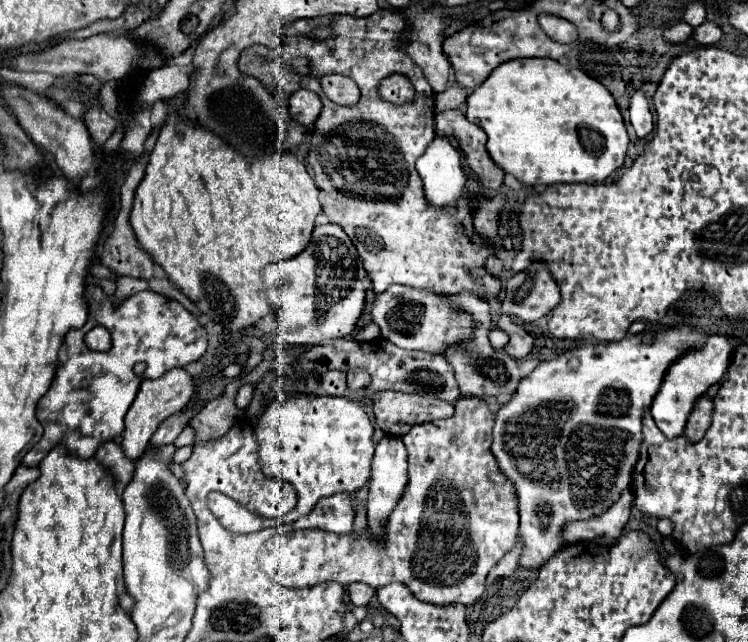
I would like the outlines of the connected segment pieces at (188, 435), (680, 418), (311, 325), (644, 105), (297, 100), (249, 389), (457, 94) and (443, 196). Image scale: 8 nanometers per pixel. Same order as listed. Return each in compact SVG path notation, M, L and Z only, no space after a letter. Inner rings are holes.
M186 426L186 428L182 430L182 434L180 434L180 436L174 440L174 446L176 446L176 448L190 446L190 444L194 444L194 438L196 438L196 432L194 432L194 428Z
M710 334L704 340L702 348L692 348L686 350L678 360L674 360L670 364L670 368L666 370L666 376L662 380L662 386L658 390L658 394L652 400L652 418L656 422L656 426L668 436L680 436L686 420L688 420L688 412L692 410L694 402L698 396L702 396L712 384L720 382L728 364L730 364L730 354L732 354L732 346L728 344L726 336L718 336L718 334Z
M322 224L316 226L312 232L312 240L294 258L268 264L264 268L266 274L266 288L268 288L268 302L280 310L280 338L288 344L322 344L322 340L334 340L348 336L352 328L356 326L362 308L366 290L372 288L372 282L362 266L362 260L352 244L352 240L346 236L346 232L336 224Z
M636 92L630 100L630 122L632 122L638 138L646 138L654 128L654 118L652 118L648 100L642 92Z
M296 90L292 96L290 96L290 102L288 102L288 108L290 108L290 114L292 118L302 124L302 126L312 126L314 120L318 118L320 110L322 110L322 102L318 98L318 94L310 92L310 90Z
M245 384L238 390L235 404L239 409L244 410L249 405L254 395L254 388L255 384Z
M452 84L448 90L436 94L436 112L448 110L448 108L462 108L468 98L468 90L460 84Z
M436 136L424 156L416 160L416 170L432 206L448 208L466 196L468 176L462 172L458 150L446 138Z

